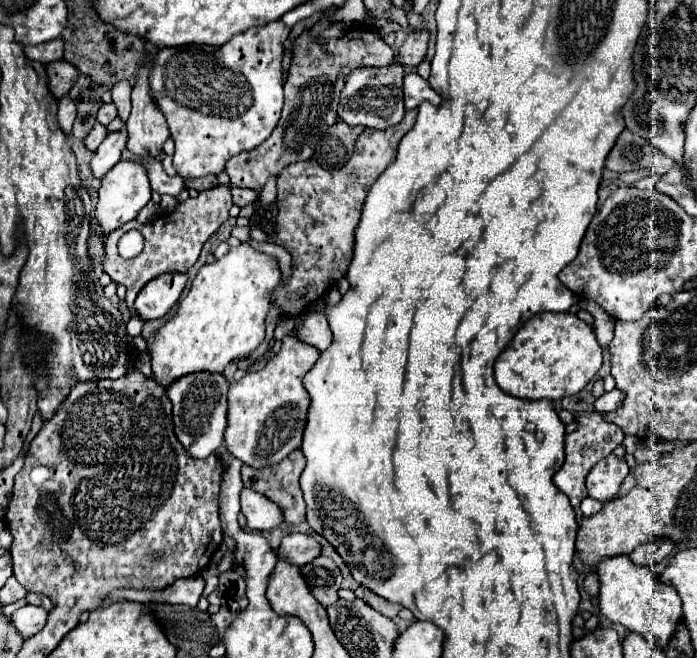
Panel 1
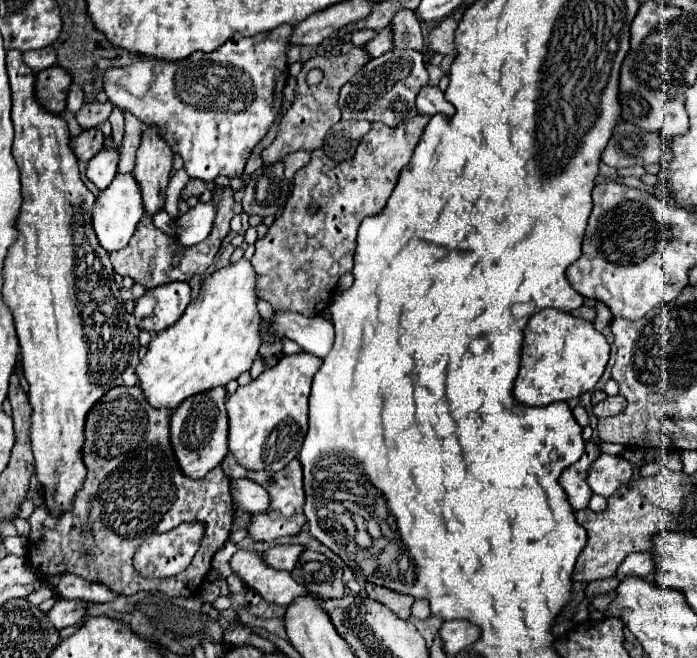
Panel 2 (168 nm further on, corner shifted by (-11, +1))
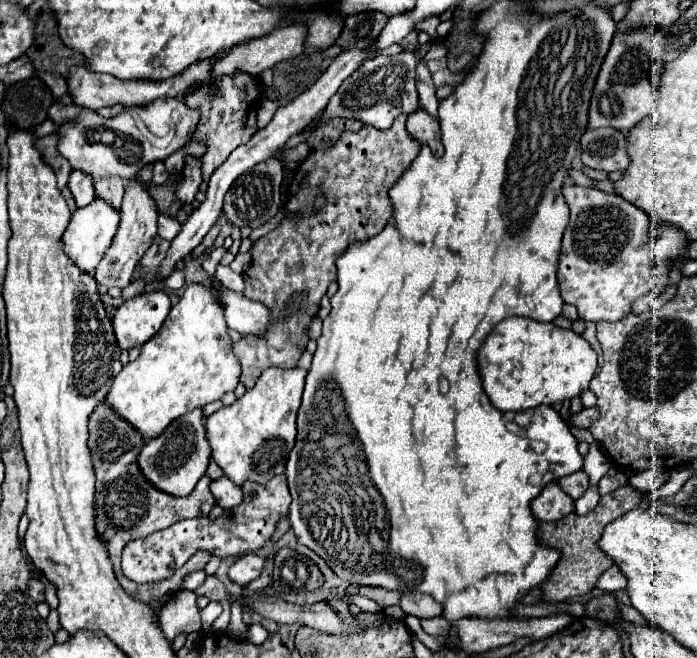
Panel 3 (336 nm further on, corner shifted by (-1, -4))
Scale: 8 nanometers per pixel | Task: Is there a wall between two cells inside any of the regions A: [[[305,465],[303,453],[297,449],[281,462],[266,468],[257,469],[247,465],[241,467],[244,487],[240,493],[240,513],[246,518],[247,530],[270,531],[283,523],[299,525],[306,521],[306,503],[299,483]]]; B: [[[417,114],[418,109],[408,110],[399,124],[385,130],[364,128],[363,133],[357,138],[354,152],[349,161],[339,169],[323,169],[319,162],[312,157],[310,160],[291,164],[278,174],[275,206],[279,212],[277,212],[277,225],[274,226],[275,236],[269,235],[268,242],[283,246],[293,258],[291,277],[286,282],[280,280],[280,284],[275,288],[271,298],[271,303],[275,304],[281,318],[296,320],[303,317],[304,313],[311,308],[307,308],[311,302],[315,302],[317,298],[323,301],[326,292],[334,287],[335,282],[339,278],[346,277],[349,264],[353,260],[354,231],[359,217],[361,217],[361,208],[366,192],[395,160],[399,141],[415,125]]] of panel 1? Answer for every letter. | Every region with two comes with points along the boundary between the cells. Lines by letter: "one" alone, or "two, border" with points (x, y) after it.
A: two, border (244, 487), (250, 487), (254, 491), (268, 497), (281, 510), (284, 522)
B: one

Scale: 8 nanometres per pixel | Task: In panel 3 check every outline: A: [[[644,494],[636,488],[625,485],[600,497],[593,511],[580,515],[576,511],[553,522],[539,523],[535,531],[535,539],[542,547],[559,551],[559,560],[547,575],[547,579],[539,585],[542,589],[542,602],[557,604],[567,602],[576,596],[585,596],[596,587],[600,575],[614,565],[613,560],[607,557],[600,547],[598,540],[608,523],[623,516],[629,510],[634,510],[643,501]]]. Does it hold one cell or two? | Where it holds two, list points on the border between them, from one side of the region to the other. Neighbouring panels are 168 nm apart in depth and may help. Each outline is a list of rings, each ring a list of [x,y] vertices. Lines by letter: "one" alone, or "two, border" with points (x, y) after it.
A: one

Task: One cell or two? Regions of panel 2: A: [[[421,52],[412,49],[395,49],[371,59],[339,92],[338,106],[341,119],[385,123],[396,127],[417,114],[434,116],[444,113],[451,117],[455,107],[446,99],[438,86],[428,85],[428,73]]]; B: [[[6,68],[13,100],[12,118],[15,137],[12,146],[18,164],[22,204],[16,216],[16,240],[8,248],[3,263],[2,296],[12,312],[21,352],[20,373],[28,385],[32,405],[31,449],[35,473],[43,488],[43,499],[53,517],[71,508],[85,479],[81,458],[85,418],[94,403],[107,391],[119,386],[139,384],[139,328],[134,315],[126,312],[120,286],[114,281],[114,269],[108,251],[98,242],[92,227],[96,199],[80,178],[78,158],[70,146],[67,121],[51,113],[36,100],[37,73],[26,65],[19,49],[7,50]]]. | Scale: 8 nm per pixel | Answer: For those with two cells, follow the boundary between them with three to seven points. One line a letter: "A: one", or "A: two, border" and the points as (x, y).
A: two, border (427, 84), (415, 96), (414, 103), (417, 113)
B: one

